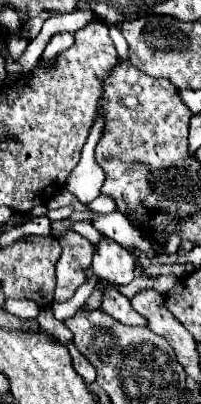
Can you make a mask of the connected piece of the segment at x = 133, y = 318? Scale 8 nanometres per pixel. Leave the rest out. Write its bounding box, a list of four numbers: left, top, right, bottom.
[98,286,146,324]

